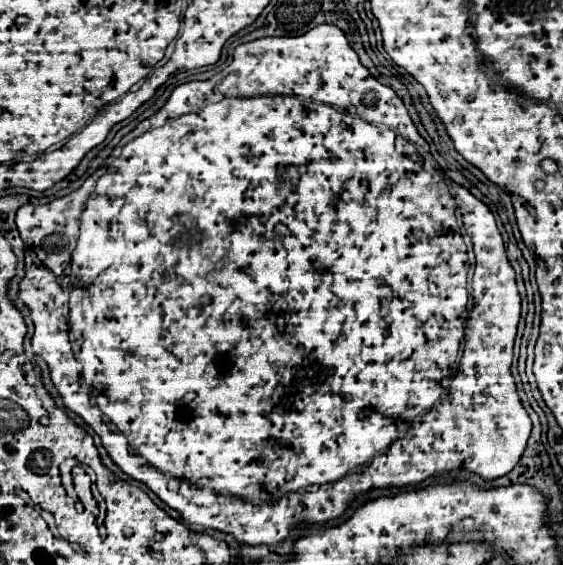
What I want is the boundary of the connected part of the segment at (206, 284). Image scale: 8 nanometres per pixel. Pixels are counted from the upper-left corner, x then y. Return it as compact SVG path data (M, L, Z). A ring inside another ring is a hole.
M320 24L300 36L272 36L240 44L234 50L232 64L224 72L204 82L194 80L180 84L154 116L140 122L124 138L134 140L122 148L122 154L108 166L104 176L100 176L105 172L102 168L87 177L80 190L50 204L24 204L16 212L16 226L26 246L26 266L18 286L18 297L28 306L36 326L32 350L48 364L50 378L64 406L76 412L102 438L102 446L124 474L146 484L162 502L178 510L186 524L232 534L238 542L248 546L276 548L288 538L292 528L340 518L348 510L352 498L372 488L414 486L430 476L452 472L462 466L484 482L492 482L518 464L532 430L532 420L518 398L510 374L512 346L520 320L520 294L494 214L484 204L480 206L482 212L462 212L464 230L472 238L476 254L470 294L466 288L470 262L450 188L442 174L436 168L428 168L422 154L416 150L416 146L428 150L428 144L412 124L402 100L360 64L358 54L340 28L334 24ZM255 96L284 98L229 98ZM68 266L72 268L68 276L72 286L68 286L66 292L64 270ZM416 434L420 434L420 452L416 448Z

